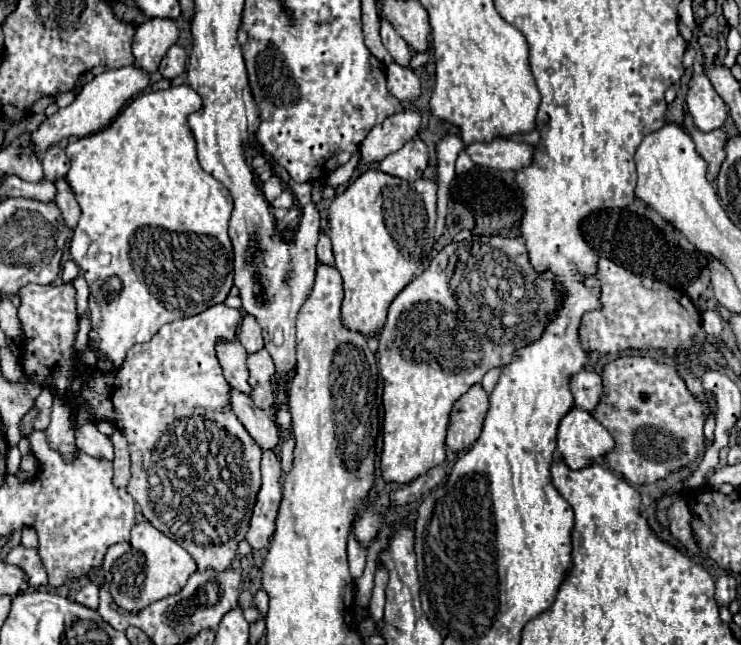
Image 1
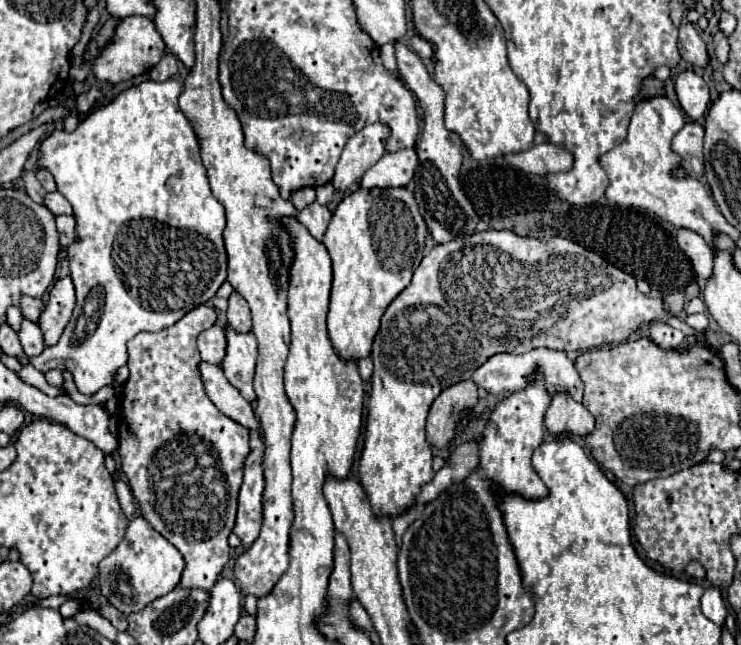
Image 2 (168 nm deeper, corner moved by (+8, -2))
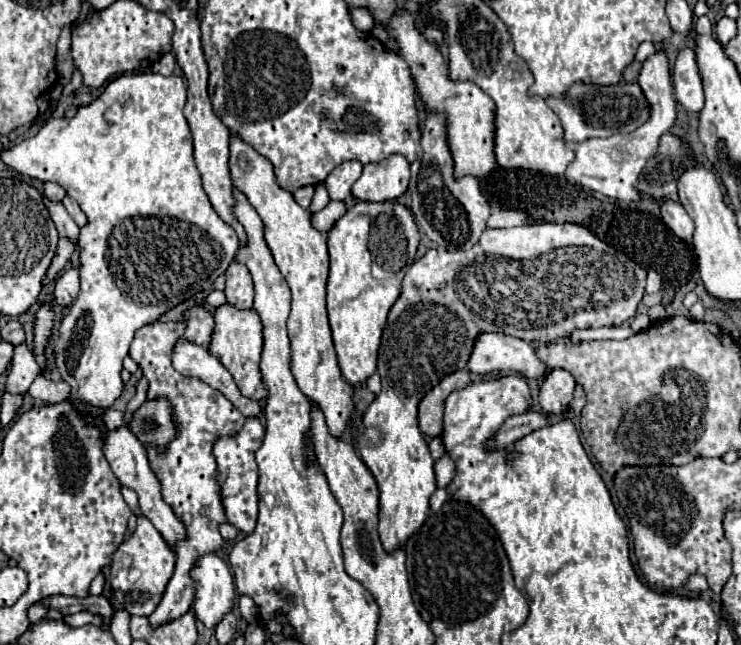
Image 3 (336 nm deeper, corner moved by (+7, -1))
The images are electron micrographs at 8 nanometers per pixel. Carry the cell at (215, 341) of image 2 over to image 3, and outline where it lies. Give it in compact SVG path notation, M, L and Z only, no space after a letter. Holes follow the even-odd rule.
M193 305L183 311L185 337L197 345L209 345L209 333L213 333L213 315L203 305Z

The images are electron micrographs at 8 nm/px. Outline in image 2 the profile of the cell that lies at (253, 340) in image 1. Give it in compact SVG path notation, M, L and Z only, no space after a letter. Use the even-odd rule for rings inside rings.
M232 292L232 296L228 298L228 326L234 328L238 334L246 334L252 330L252 318L250 318L250 308L244 302L244 298L240 298L240 294Z

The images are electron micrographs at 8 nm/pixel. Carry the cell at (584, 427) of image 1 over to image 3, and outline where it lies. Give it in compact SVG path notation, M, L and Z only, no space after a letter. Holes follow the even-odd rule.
M551 369L539 389L539 405L547 415L561 415L573 399L575 379L565 369Z

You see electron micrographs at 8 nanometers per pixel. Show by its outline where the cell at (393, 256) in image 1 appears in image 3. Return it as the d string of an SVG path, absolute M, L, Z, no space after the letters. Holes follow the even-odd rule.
M399 201L353 205L329 231L331 269L327 279L327 311L333 343L343 379L359 387L377 371L377 351L387 313L401 293L401 281L409 263L413 265L419 245L419 231L411 211ZM375 249L375 267L371 251Z

